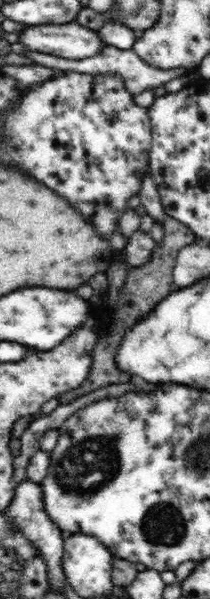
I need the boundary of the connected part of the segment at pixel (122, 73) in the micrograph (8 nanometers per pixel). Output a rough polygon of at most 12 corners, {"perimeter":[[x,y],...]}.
{"perimeter":[[111,46],[84,59],[28,51],[37,65],[92,75],[114,74],[132,95],[190,69],[158,69],[133,50]]}

